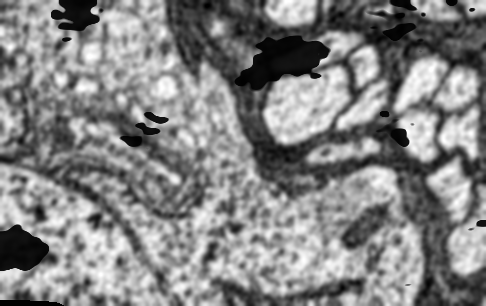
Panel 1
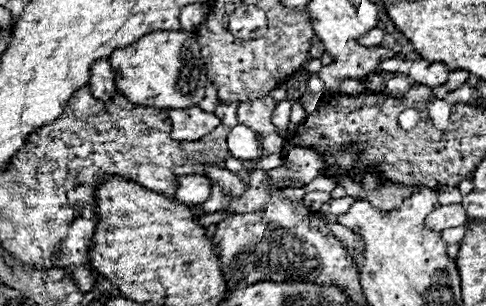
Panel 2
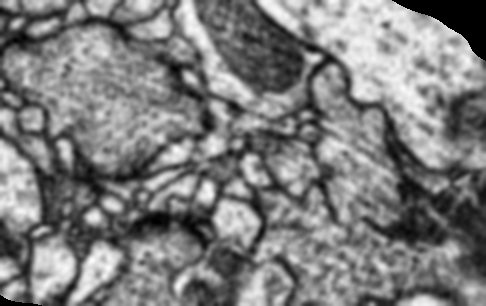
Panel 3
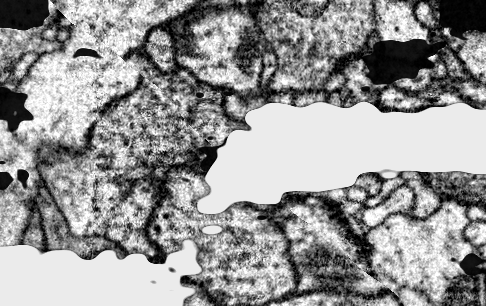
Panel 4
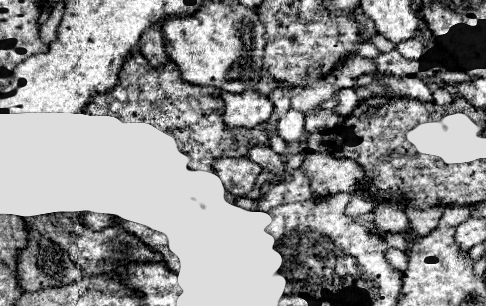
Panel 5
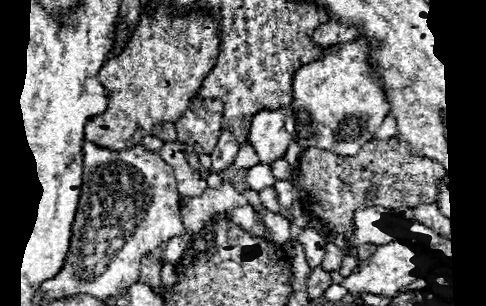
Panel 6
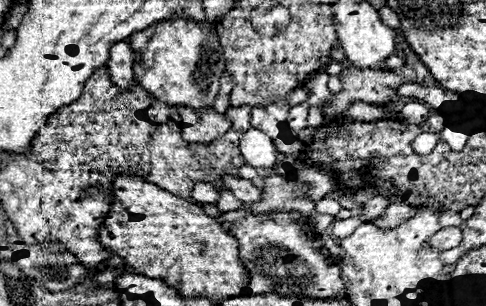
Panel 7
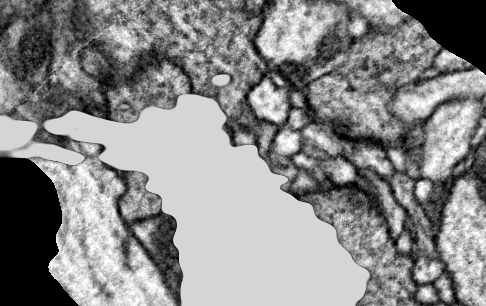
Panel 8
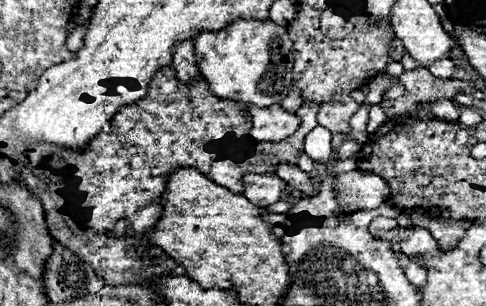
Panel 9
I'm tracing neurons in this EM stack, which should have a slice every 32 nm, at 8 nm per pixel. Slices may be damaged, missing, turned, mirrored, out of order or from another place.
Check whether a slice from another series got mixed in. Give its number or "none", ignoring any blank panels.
1

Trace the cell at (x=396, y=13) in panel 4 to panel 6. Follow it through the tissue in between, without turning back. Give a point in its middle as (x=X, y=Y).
(x=399, y=264)

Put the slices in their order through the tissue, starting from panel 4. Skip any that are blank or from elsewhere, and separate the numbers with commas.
4, 7, 2, 9, 5, 8, 6, 3

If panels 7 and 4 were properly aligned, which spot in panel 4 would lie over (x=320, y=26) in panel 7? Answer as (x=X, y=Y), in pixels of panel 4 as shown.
(x=357, y=12)

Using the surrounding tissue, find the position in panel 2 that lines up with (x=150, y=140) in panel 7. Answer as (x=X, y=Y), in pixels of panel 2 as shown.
(x=138, y=144)

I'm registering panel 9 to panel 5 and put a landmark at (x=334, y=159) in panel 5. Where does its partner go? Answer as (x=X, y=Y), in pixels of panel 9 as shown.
(x=359, y=175)

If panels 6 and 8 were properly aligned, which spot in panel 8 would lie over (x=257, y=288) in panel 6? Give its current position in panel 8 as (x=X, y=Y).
(x=358, y=236)

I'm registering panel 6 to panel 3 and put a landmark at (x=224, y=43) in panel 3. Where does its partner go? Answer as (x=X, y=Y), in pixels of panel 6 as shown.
(x=120, y=233)

